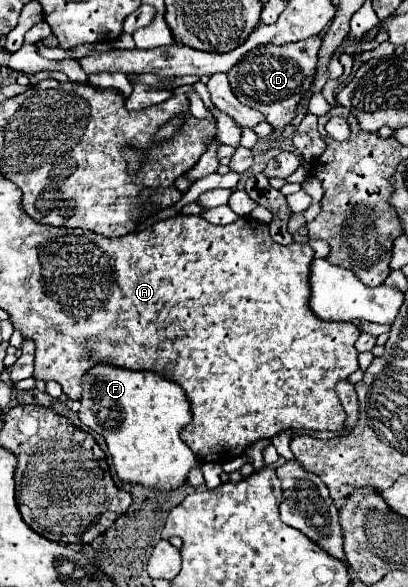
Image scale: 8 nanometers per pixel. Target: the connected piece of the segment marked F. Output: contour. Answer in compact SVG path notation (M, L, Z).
M100 363L98 367L90 369L88 375L82 379L82 407L78 411L80 421L100 433L108 445L116 475L124 483L136 483L142 487L154 487L160 491L170 491L174 487L180 487L188 481L188 473L200 465L198 457L192 453L192 449L180 439L180 429L192 421L192 411L186 395L182 393L182 387L176 383L166 381L162 375L150 373L150 371L128 371L118 369Z

